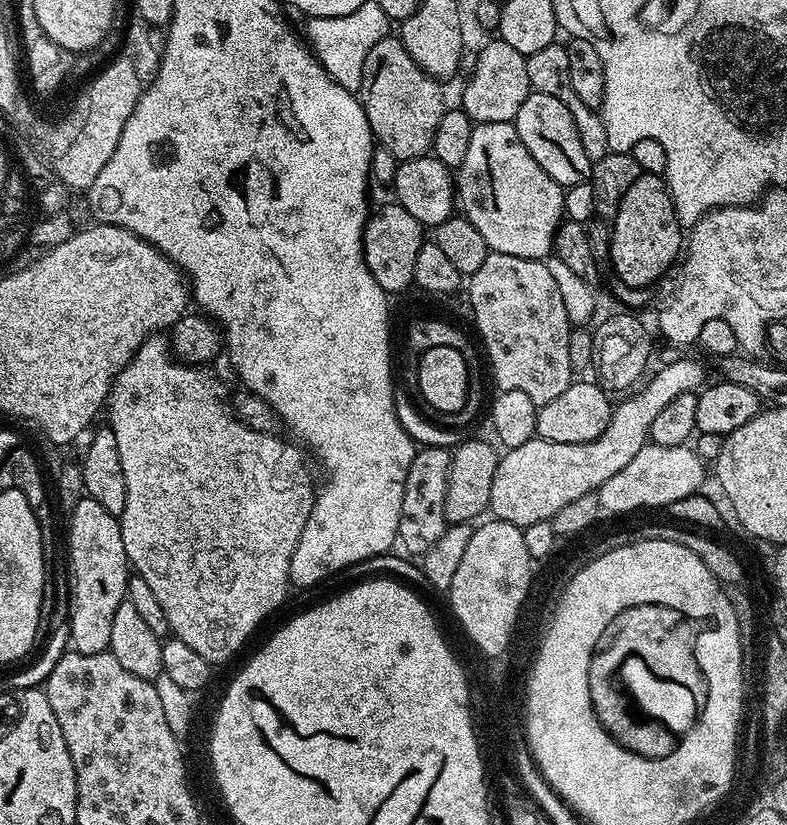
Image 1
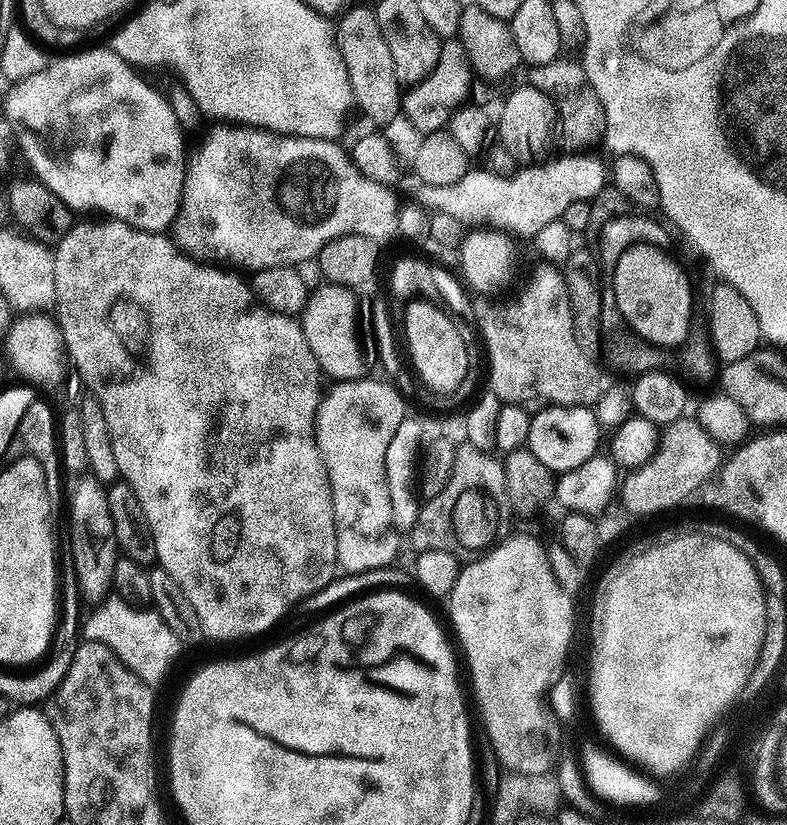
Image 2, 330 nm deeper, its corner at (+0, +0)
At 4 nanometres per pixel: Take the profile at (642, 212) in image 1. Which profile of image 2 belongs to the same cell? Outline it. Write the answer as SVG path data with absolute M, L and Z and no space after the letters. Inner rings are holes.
M635 244L630 246L618 258L618 266L614 266L614 296L618 311L632 331L649 346L657 344L660 348L672 348L683 345L689 332L692 331L694 313L692 313L692 284L688 276L667 256L664 248L655 248L652 244Z

